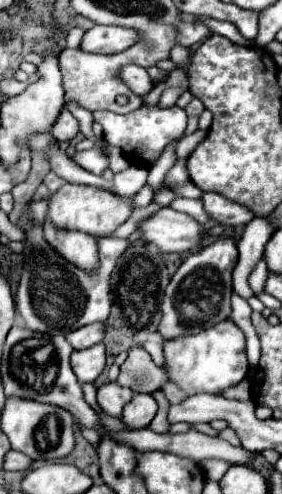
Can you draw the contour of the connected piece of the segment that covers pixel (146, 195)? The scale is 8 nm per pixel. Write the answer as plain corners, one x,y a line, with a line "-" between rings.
145,185
145,187
131,199
131,205
137,209
137,207
147,207
151,201
153,201
153,191
151,191
149,185

